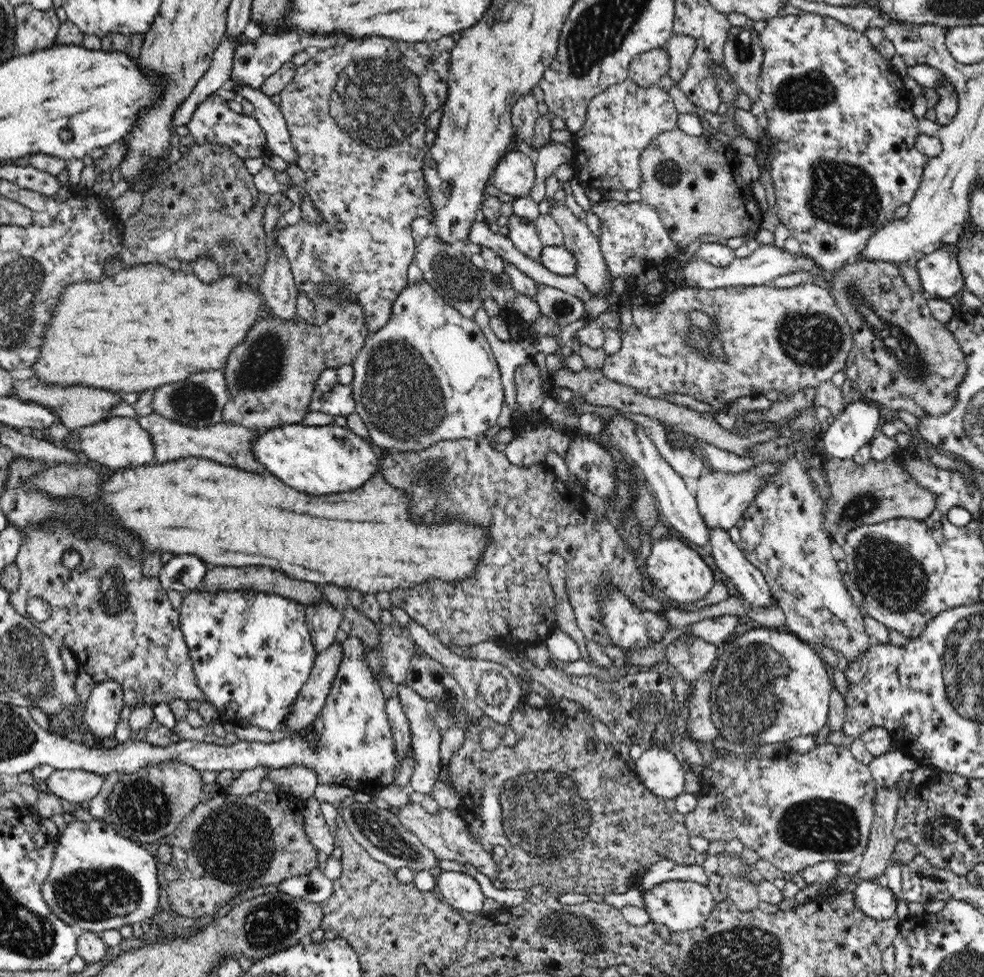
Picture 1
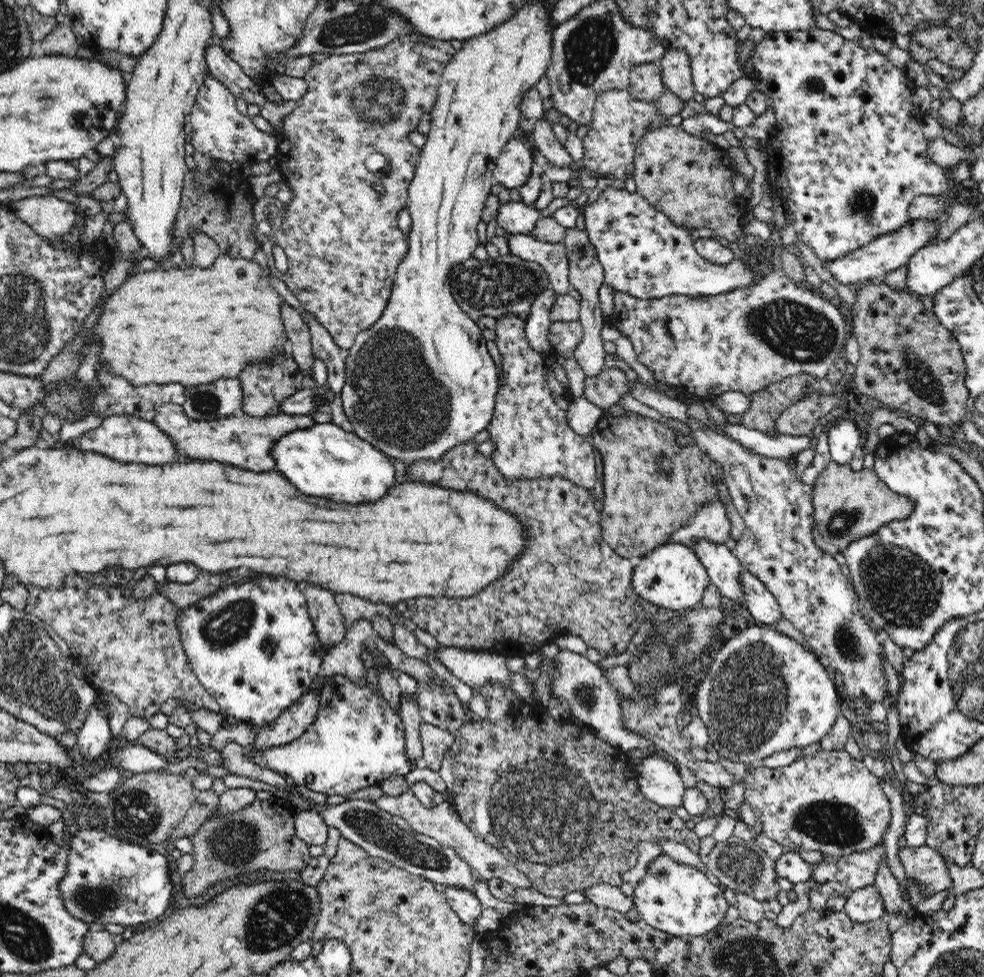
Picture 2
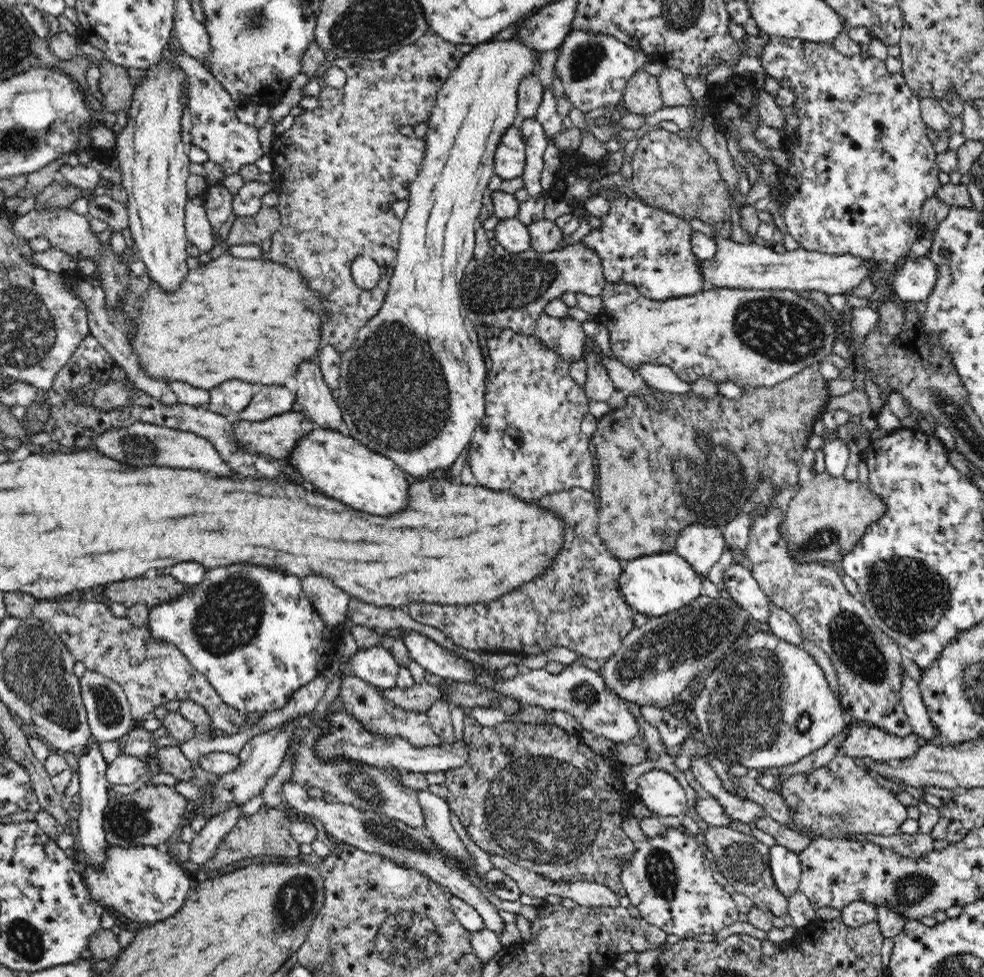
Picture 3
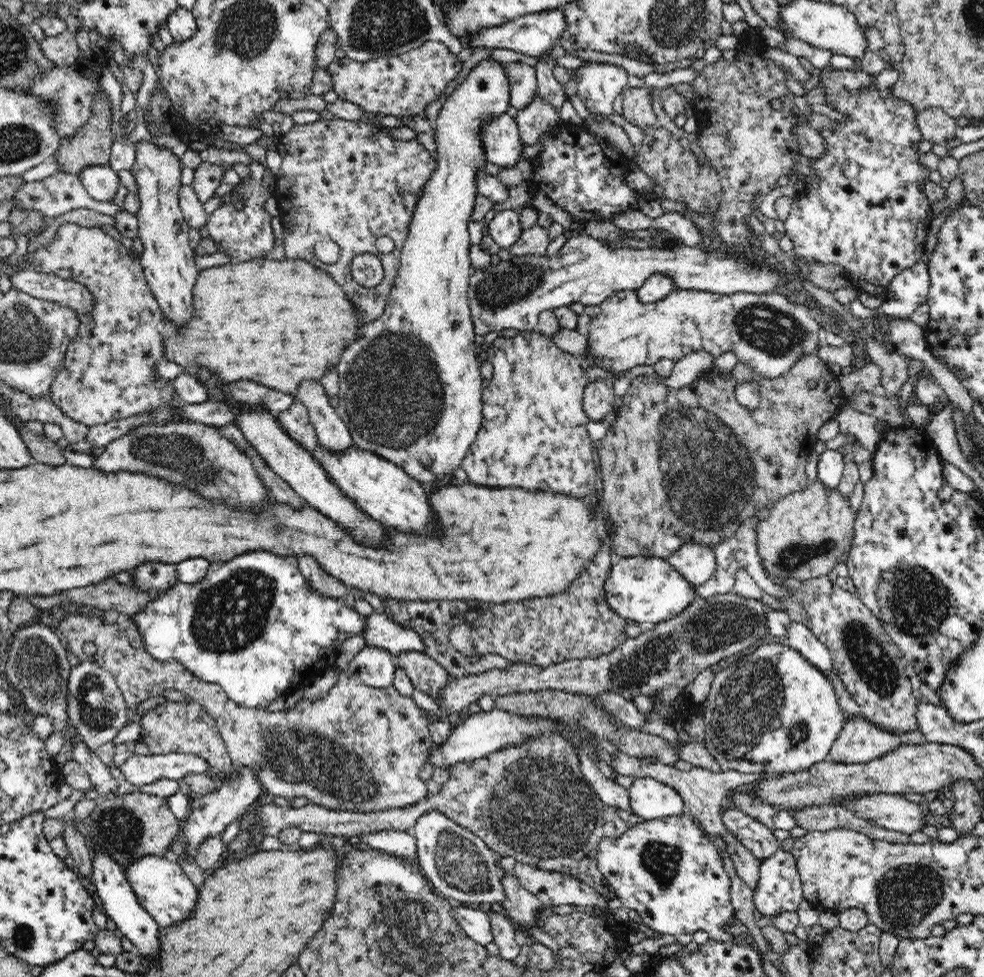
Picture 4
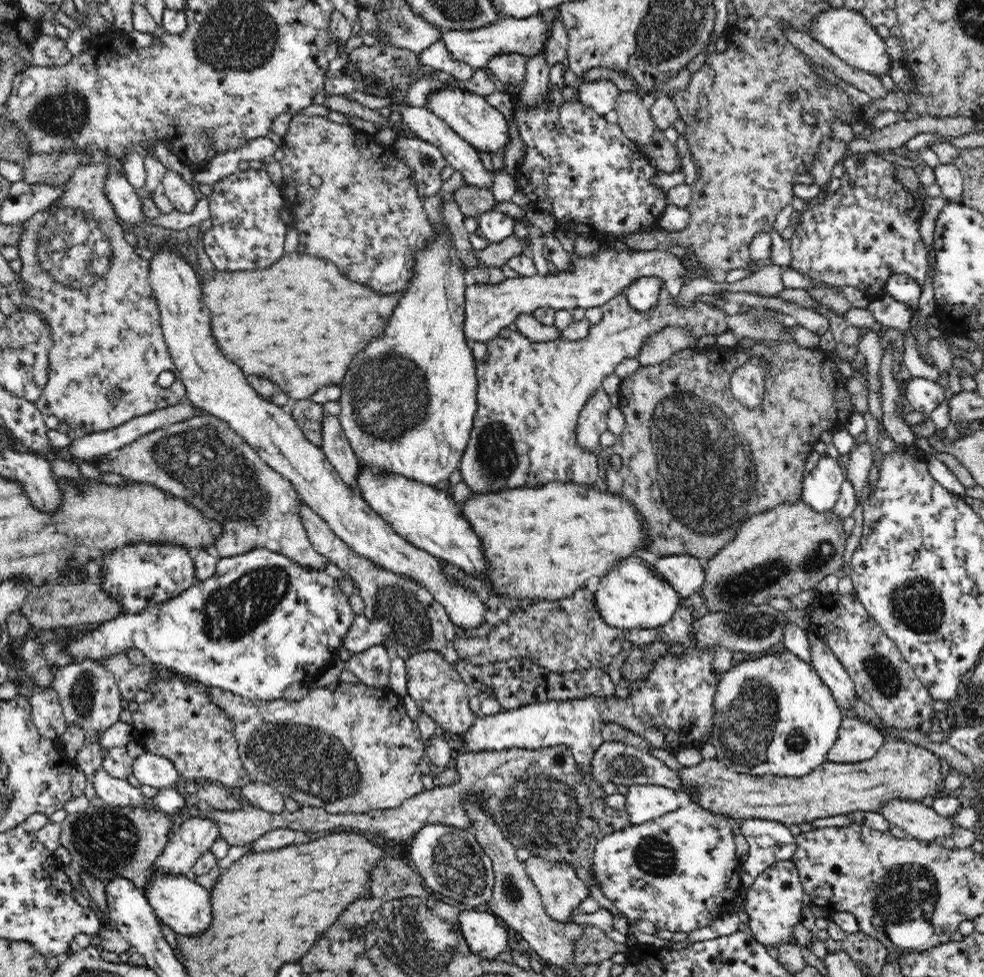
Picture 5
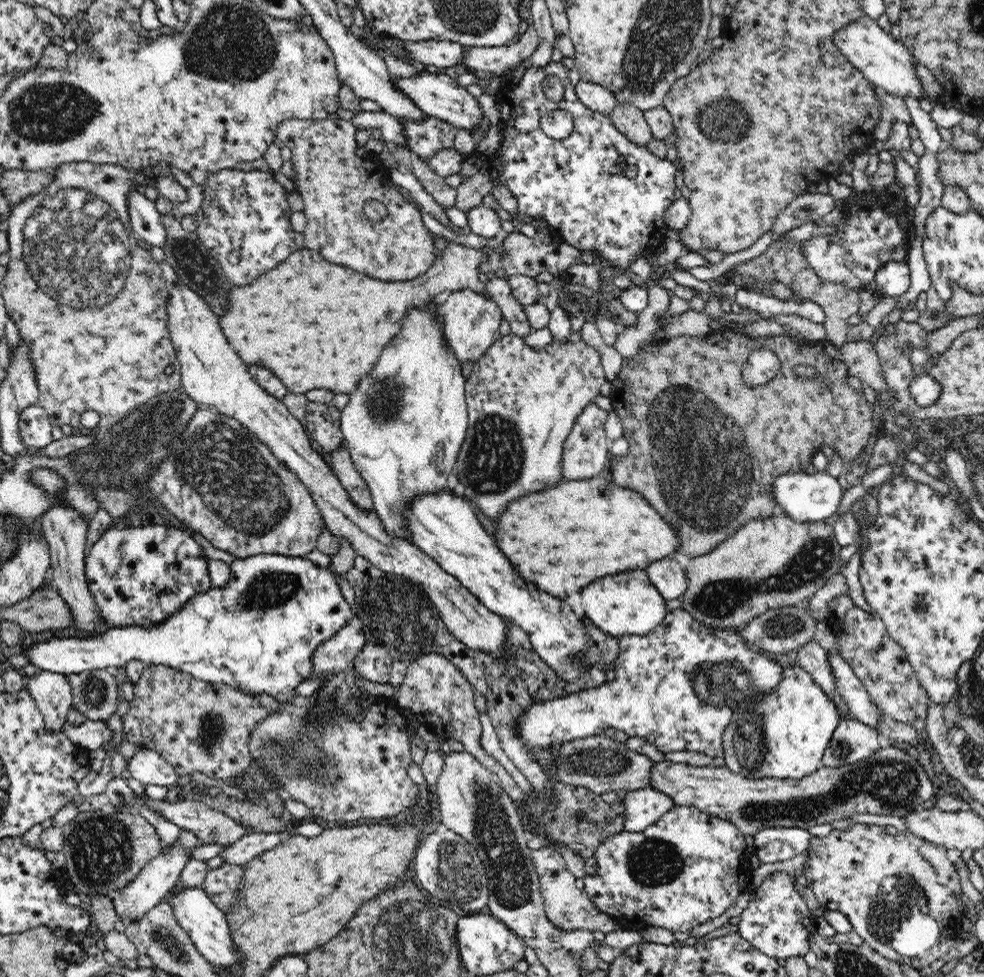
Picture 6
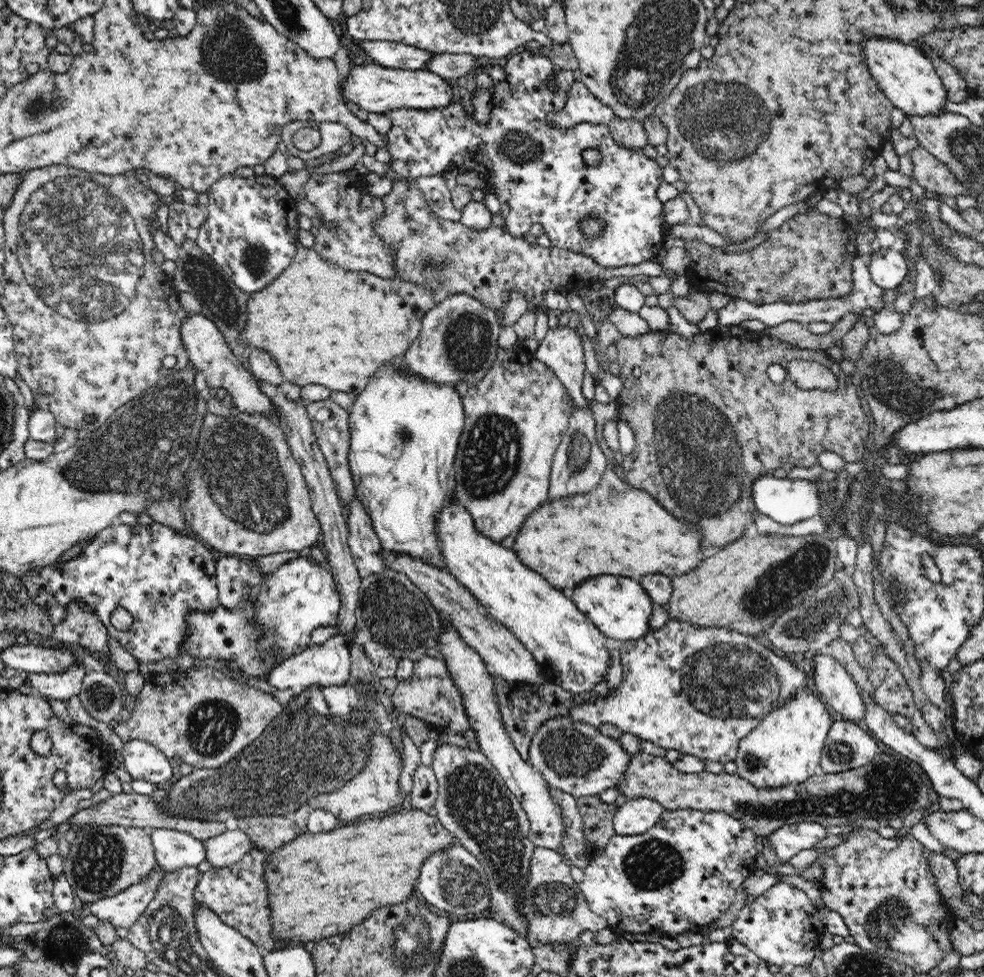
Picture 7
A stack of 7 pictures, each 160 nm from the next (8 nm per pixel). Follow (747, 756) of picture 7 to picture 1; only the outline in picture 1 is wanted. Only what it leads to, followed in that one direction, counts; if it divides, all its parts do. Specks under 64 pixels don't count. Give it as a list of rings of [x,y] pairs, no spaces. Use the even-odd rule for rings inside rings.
[[[761,627],[731,637],[721,646],[710,677],[710,719],[720,737],[732,744],[755,749],[764,744],[781,744],[796,736],[816,736],[828,722],[830,692],[834,689],[832,672],[817,649],[785,629]]]

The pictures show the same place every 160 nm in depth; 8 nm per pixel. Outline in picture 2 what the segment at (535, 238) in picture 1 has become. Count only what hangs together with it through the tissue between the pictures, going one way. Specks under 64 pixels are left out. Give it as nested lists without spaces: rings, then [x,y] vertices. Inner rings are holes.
[[[587,193],[580,194],[574,200],[567,198],[553,198],[544,210],[536,210],[528,206],[524,201],[507,201],[500,204],[495,222],[500,228],[504,228],[506,234],[531,234],[538,218],[550,217],[557,209],[567,206],[582,207],[587,200]]]

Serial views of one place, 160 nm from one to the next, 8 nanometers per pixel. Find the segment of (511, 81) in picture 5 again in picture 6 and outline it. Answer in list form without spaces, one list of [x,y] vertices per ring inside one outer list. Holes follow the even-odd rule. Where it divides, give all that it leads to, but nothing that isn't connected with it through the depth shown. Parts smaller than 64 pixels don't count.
[[[528,15],[526,20],[527,30],[519,36],[516,44],[504,48],[467,48],[456,65],[462,64],[469,71],[492,72],[498,80],[502,79],[503,72],[521,64],[540,45],[532,16]]]

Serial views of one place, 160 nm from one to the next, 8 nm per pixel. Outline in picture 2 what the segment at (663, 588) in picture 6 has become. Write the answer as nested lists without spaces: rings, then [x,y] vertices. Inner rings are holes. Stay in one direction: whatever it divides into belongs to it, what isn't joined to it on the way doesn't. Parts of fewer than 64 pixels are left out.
[[[720,501],[706,503],[696,516],[674,532],[671,540],[696,552],[700,542],[724,544],[730,539],[730,520]]]

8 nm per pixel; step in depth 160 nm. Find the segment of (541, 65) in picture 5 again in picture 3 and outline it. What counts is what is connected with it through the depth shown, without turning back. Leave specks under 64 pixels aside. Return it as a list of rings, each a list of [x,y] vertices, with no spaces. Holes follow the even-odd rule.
[[[536,117],[519,120],[518,127],[525,146],[525,170],[523,173],[525,189],[529,192],[530,197],[539,197],[544,194],[544,188],[540,184],[544,166],[542,154],[548,146],[549,138]]]

